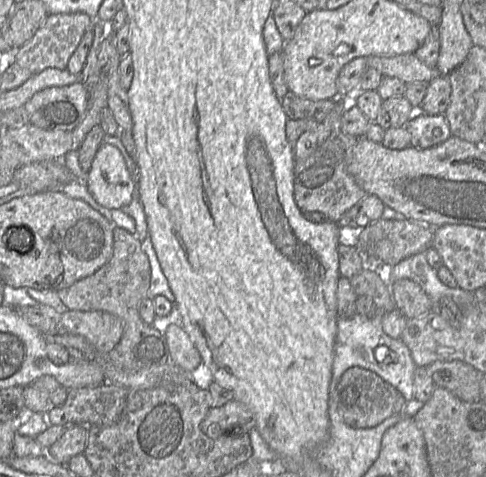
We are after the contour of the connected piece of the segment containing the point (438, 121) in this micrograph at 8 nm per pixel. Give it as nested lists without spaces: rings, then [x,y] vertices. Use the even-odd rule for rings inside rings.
[[[416,111],[405,126],[411,134],[411,146],[417,148],[431,148],[451,136],[444,114],[429,115]]]

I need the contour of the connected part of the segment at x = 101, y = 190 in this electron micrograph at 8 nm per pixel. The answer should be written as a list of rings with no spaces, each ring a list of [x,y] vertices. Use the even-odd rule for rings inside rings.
[[[108,143],[99,148],[88,172],[87,189],[101,206],[113,210],[127,207],[133,197],[133,181],[120,150]]]

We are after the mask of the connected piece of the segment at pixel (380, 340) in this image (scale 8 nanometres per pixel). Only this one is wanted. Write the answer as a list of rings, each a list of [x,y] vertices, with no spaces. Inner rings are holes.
[[[376,309],[375,315],[371,318],[357,312],[350,318],[338,318],[332,379],[329,389],[329,398],[332,398],[336,404],[336,387],[343,373],[351,367],[361,367],[373,371],[396,388],[406,401],[414,399],[414,372],[417,365],[405,343],[401,339],[391,338],[383,331],[382,317],[384,313],[384,311]]]

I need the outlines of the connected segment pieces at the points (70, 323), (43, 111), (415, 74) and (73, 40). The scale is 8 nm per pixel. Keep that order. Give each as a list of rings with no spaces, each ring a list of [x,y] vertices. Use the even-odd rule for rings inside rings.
[[[66,311],[61,314],[61,325],[68,332],[86,338],[101,354],[113,350],[123,333],[123,321],[103,311]]]
[[[78,82],[37,92],[25,105],[27,122],[46,130],[72,131],[82,121],[89,91]]]
[[[414,53],[396,56],[369,56],[368,68],[374,68],[384,77],[398,78],[404,83],[429,83],[439,75],[436,67],[421,62]]]
[[[85,13],[49,15],[31,40],[18,49],[15,62],[33,75],[47,68],[67,69],[70,57],[92,23],[93,20]]]

